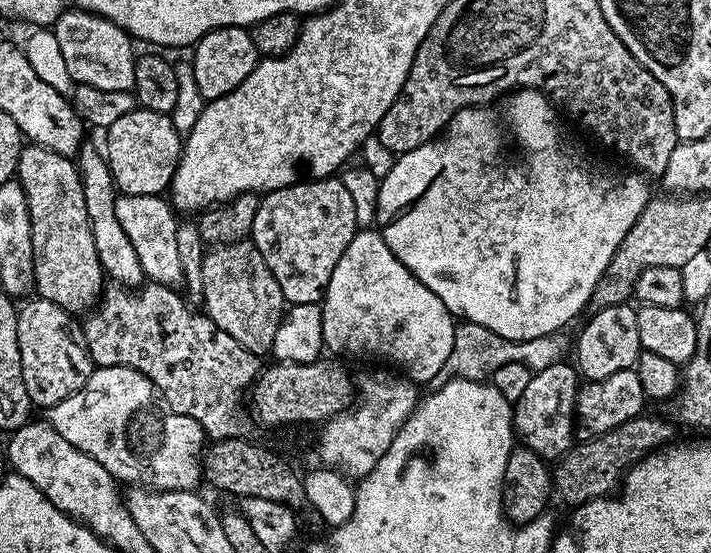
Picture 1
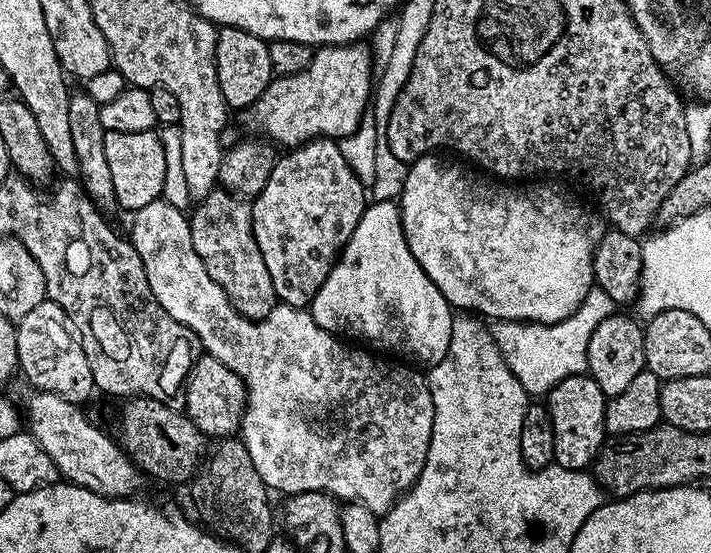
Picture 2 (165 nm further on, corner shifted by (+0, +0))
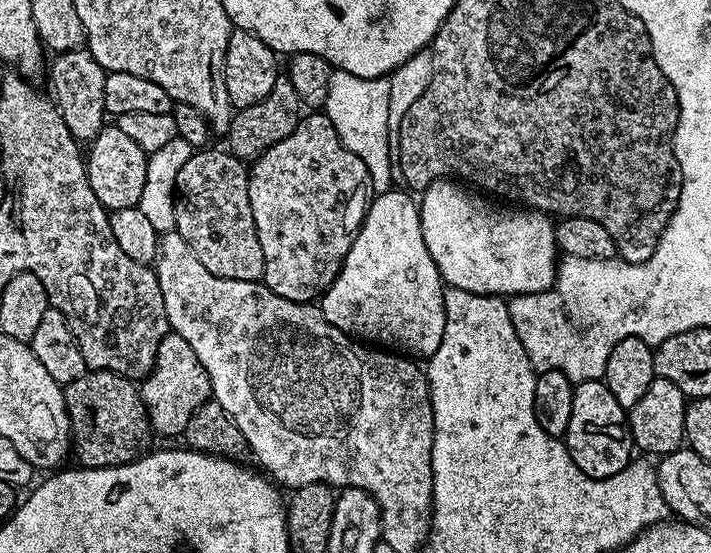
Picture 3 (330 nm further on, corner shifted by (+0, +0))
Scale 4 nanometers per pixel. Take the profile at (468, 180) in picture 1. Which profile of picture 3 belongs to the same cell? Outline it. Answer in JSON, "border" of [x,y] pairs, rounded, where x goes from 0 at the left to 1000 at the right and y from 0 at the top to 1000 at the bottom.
{"border":[[[636,322],[610,327],[592,354],[594,430],[629,519],[674,535],[719,539],[767,528],[782,512],[779,470],[776,477],[782,405],[772,385],[741,373],[710,373]]]}

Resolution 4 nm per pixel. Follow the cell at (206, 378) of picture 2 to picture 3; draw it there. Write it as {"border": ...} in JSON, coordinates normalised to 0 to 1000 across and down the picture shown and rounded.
{"border":[[[238,597],[225,615],[219,635],[219,660],[195,696],[203,740],[208,743],[208,763],[215,783],[225,788],[257,790],[262,763],[273,756],[281,736],[293,729],[298,714],[298,685],[290,676],[278,640],[267,633],[267,618],[256,604]]]}

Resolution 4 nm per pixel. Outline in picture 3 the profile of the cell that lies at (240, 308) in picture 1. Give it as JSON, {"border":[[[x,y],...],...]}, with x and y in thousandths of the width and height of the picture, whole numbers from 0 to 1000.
{"border":[[[288,266],[271,273],[269,286],[250,307],[248,324],[248,409],[246,418],[267,445],[267,452],[295,488],[295,495],[325,506],[370,508],[371,468],[363,438],[363,416],[357,409],[357,380],[352,380],[349,349],[350,298],[336,289],[328,275],[314,266]]]}

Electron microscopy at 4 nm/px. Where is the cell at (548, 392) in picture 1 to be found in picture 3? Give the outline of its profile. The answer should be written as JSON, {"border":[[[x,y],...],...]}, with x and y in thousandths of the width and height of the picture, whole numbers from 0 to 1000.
{"border":[[[821,687],[807,700],[807,734],[802,741],[802,770],[792,785],[807,843],[837,868],[869,857],[892,825],[889,787],[883,781],[880,741],[869,734],[869,720],[858,712],[848,687]]]}

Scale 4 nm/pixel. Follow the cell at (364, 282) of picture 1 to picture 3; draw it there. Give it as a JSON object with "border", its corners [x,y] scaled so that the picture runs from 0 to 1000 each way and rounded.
{"border":[[[547,344],[530,353],[519,367],[518,385],[512,389],[512,405],[492,445],[492,459],[487,459],[473,508],[449,537],[447,555],[459,582],[464,582],[502,617],[516,618],[519,624],[533,626],[575,647],[605,647],[610,633],[622,626],[622,604],[627,590],[627,515],[619,503],[619,490],[610,481],[610,467],[605,467],[605,452],[599,452],[586,363],[578,362],[572,354],[575,349],[568,347]]]}

